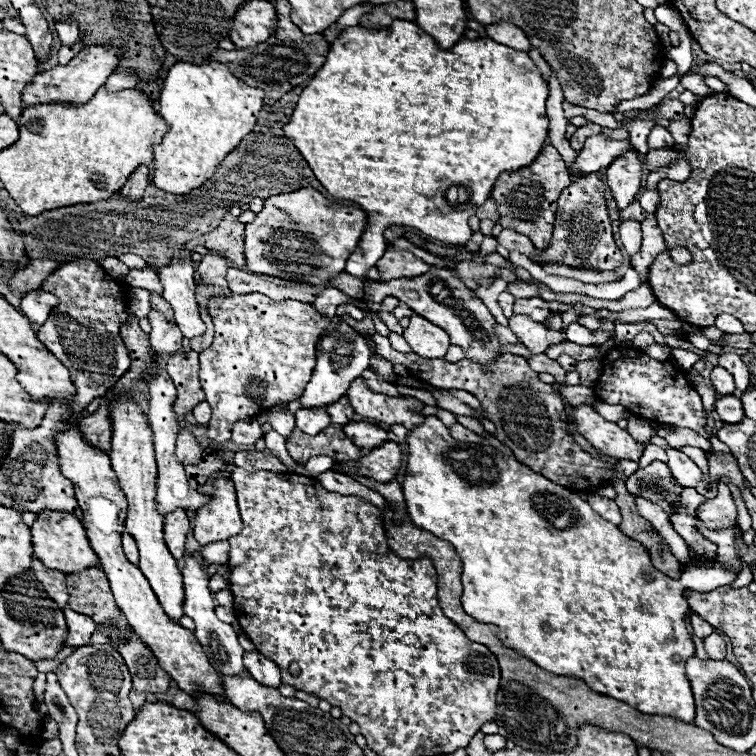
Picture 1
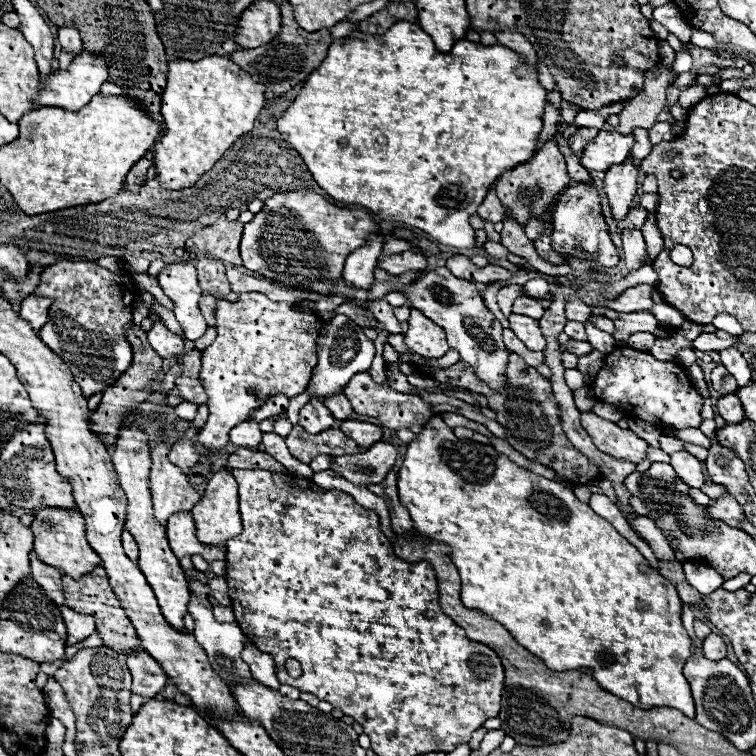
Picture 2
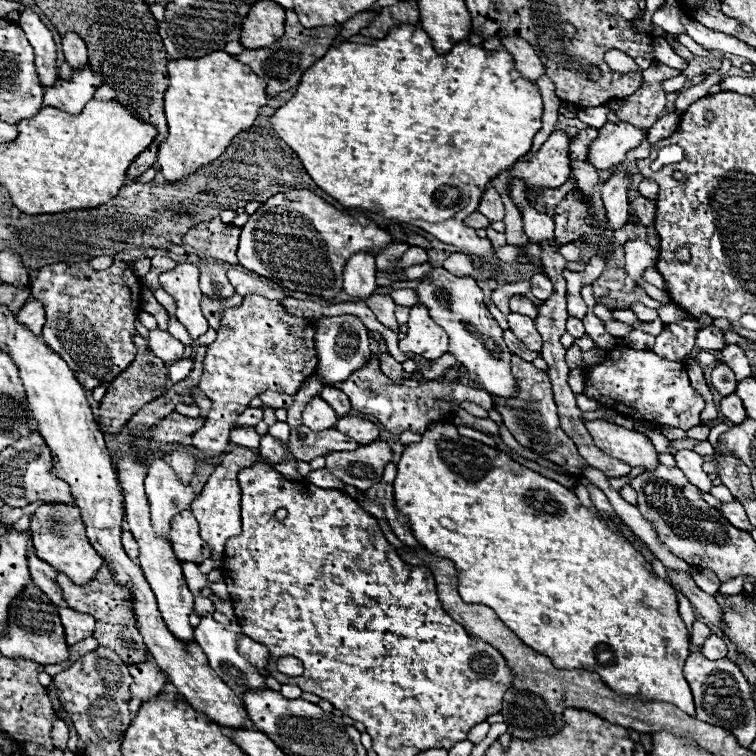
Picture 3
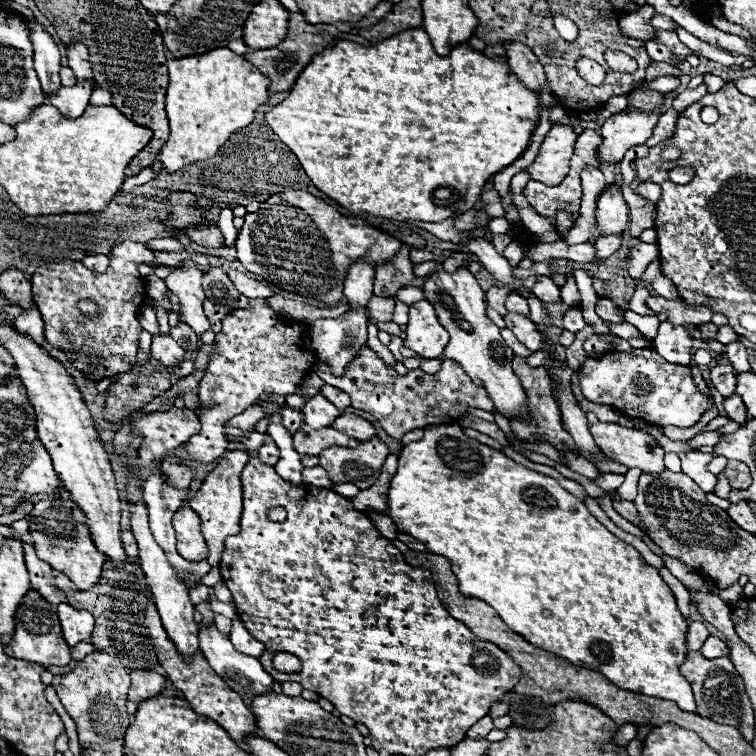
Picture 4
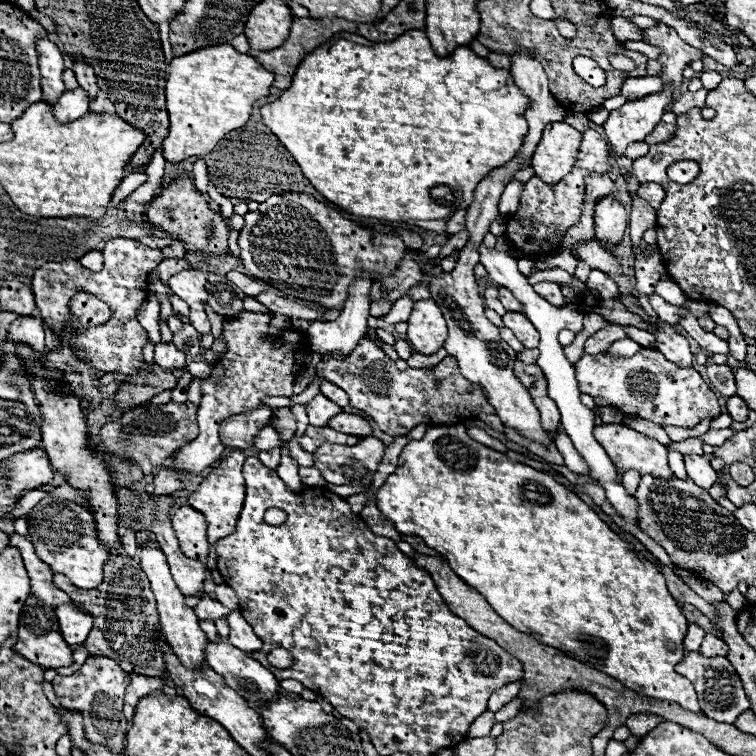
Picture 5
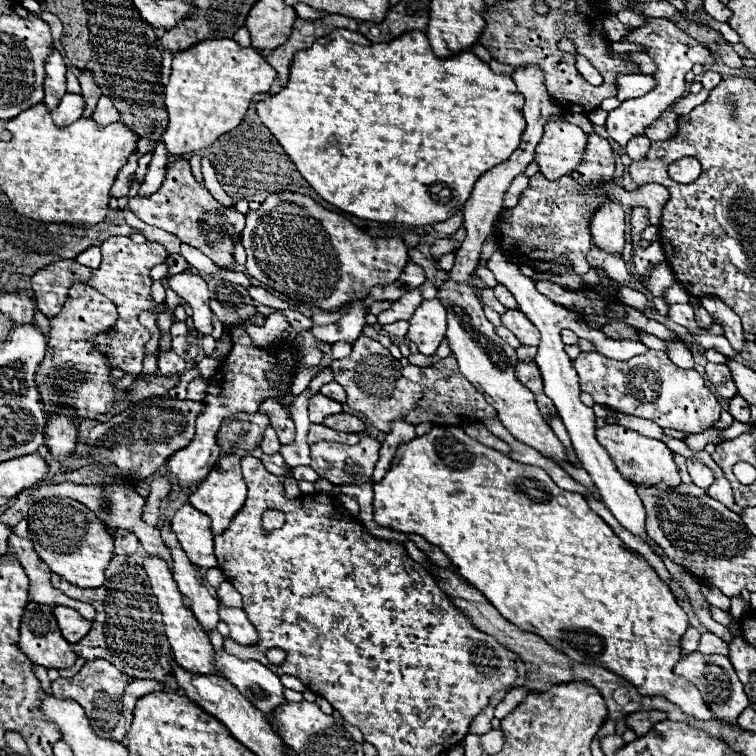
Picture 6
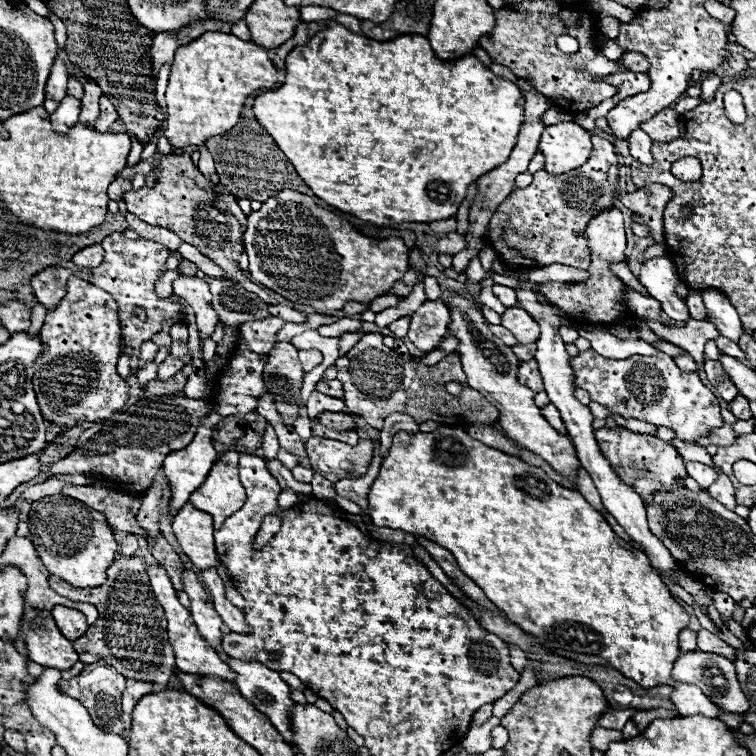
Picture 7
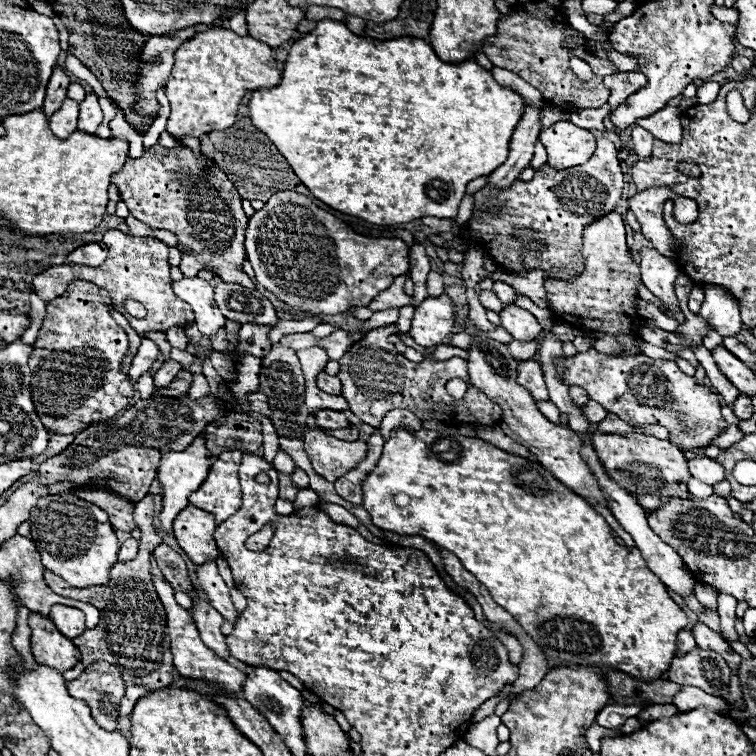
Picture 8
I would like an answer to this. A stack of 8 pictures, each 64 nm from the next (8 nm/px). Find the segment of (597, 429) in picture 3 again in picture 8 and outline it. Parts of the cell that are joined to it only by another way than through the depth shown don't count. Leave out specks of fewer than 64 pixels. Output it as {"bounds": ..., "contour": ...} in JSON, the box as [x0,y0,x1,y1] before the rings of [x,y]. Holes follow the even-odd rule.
{"bounds":[592,430,690,512],"contour":[[[596,430],[592,434],[592,444],[604,468],[612,474],[616,482],[622,484],[622,488],[630,490],[636,496],[646,512],[654,510],[654,506],[662,506],[664,498],[688,498],[686,482],[690,480],[690,472],[686,466],[686,458],[676,444],[636,432],[608,434],[602,430]]]}

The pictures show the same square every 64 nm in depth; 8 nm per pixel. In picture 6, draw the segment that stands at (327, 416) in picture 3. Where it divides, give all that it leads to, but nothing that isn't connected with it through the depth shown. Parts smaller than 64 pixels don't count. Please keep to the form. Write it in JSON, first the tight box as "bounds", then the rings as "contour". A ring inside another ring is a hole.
{"bounds":[308,394,342,424],"contour":[[[316,394],[316,396],[310,398],[308,410],[310,410],[310,422],[312,424],[322,424],[326,416],[340,414],[342,412],[342,404],[334,402],[332,398],[326,398],[322,394]]]}

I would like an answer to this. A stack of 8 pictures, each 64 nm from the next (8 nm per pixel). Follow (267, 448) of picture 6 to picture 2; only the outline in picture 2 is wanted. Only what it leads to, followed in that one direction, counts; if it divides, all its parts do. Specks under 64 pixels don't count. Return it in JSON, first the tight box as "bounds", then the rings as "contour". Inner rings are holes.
{"bounds":[230,422,262,448],"contour":[[[240,422],[230,430],[230,442],[240,448],[256,448],[262,442],[262,432],[256,422]]]}

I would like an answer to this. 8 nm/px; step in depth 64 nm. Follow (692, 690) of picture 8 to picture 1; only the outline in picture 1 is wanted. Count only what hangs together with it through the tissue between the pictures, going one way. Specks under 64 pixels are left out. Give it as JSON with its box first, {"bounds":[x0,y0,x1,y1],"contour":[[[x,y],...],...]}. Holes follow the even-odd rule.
{"bounds":[402,416,736,722],"contour":[[[428,416],[420,426],[408,430],[406,442],[408,442],[408,448],[410,448],[410,456],[408,456],[408,472],[404,476],[402,490],[404,490],[408,514],[410,514],[410,518],[414,520],[416,526],[432,532],[440,540],[448,540],[448,542],[454,544],[462,563],[461,583],[464,586],[464,594],[461,597],[461,604],[468,616],[472,616],[478,622],[498,626],[498,638],[502,640],[504,646],[516,650],[518,654],[522,654],[524,658],[532,660],[534,664],[538,664],[540,668],[544,668],[544,670],[548,670],[552,674],[572,676],[572,678],[584,680],[590,690],[594,690],[598,694],[604,694],[604,696],[610,696],[610,698],[616,698],[620,702],[626,702],[632,708],[640,710],[642,714],[670,716],[670,718],[676,718],[676,720],[682,720],[682,722],[692,722],[694,720],[694,698],[692,698],[690,682],[688,682],[686,672],[684,672],[686,660],[694,656],[694,642],[692,642],[692,634],[688,632],[686,622],[684,622],[690,608],[688,608],[688,602],[682,598],[682,592],[684,592],[684,588],[698,590],[698,592],[712,592],[712,590],[716,590],[720,586],[728,586],[728,584],[732,584],[736,580],[736,574],[734,574],[732,568],[724,568],[720,564],[712,564],[708,568],[690,564],[686,568],[686,572],[682,572],[680,582],[668,578],[666,574],[658,572],[652,566],[646,546],[642,546],[640,542],[628,538],[626,534],[620,532],[620,528],[616,524],[612,524],[612,522],[604,520],[600,514],[596,514],[590,508],[590,504],[586,500],[582,500],[576,492],[550,482],[542,474],[530,470],[528,466],[516,462],[514,458],[510,458],[510,462],[508,462],[508,458],[500,450],[496,450],[492,446],[466,444],[466,442],[454,440],[448,434],[448,428],[436,416]]]}

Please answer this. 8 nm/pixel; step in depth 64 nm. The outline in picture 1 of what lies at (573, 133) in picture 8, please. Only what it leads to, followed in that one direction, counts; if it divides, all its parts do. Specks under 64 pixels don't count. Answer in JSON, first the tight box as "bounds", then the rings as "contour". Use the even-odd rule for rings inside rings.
{"bounds":[490,146,572,250],"contour":[[[544,146],[538,158],[532,162],[532,166],[520,168],[516,172],[504,172],[496,180],[490,198],[494,198],[498,208],[498,216],[500,216],[498,224],[502,228],[510,228],[510,230],[516,230],[518,234],[528,236],[538,250],[544,250],[544,246],[548,246],[552,238],[552,224],[554,224],[558,194],[566,186],[570,186],[570,182],[572,178],[558,150],[554,146]]]}

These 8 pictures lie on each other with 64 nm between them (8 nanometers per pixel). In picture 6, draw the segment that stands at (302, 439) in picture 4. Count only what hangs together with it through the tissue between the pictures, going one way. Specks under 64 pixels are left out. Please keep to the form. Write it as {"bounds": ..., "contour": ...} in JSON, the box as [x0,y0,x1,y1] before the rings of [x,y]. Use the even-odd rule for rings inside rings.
{"bounds":[308,424,358,444],"contour":[[[310,424],[310,430],[308,430],[308,444],[314,444],[314,442],[320,442],[320,440],[330,440],[330,442],[346,442],[346,444],[354,444],[358,442],[358,434],[346,434],[346,432],[336,432],[332,428],[326,428],[324,424],[322,426],[314,426]]]}

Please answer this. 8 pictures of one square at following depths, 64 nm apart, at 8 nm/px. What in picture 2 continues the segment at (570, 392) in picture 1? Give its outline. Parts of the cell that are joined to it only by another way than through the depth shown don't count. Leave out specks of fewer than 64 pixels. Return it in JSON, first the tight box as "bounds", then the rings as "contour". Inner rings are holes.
{"bounds":[572,388,596,410],"contour":[[[580,388],[580,390],[572,390],[572,394],[574,394],[574,402],[576,402],[576,408],[578,410],[592,410],[592,406],[596,404],[596,398],[594,398],[594,394],[592,394],[592,390],[590,388]]]}

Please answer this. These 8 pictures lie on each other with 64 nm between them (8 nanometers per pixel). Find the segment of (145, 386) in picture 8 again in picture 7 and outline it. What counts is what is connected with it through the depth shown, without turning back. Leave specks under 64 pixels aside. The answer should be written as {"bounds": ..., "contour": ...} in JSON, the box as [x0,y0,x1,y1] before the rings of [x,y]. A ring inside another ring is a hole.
{"bounds":[136,362,158,386],"contour":[[[154,362],[144,364],[144,368],[140,368],[140,372],[136,372],[136,378],[138,378],[140,386],[144,386],[148,380],[154,380],[156,378],[156,370],[158,370],[158,366]]]}

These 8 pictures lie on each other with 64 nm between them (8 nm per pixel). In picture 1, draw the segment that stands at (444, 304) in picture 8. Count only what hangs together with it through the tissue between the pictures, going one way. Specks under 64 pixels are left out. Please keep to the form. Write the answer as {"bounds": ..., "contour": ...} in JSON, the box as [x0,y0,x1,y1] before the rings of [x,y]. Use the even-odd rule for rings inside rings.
{"bounds":[404,314,450,358],"contour":[[[412,314],[410,324],[404,330],[404,340],[412,348],[414,354],[422,358],[442,358],[450,348],[450,336],[446,330],[426,322],[426,318]]]}

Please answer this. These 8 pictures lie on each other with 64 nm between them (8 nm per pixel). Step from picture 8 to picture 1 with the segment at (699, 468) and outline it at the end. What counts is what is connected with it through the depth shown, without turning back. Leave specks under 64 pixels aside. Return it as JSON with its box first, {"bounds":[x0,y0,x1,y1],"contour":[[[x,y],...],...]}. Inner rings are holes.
{"bounds":[666,448,702,488],"contour":[[[668,448],[666,454],[668,454],[668,466],[672,478],[684,488],[696,488],[696,484],[702,480],[702,470],[680,450]]]}

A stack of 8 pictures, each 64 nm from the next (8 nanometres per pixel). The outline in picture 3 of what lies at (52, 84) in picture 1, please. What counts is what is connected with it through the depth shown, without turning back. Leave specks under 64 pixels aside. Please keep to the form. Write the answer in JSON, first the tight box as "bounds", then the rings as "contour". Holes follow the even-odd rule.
{"bounds":[44,64,102,114],"contour":[[[86,64],[74,70],[68,80],[58,78],[54,86],[46,86],[44,106],[54,106],[70,114],[80,114],[86,102],[94,98],[94,92],[100,86],[102,86],[102,74]]]}

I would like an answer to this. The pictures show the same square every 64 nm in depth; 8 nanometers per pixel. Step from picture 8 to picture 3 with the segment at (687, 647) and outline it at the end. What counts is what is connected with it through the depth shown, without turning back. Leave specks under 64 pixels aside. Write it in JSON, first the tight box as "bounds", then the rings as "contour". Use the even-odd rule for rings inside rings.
{"bounds":[690,622,710,646],"contour":[[[694,622],[694,626],[692,626],[692,636],[690,636],[690,642],[694,644],[694,646],[702,646],[702,642],[706,640],[710,636],[710,628],[706,626],[706,624],[702,624],[702,622]]]}

